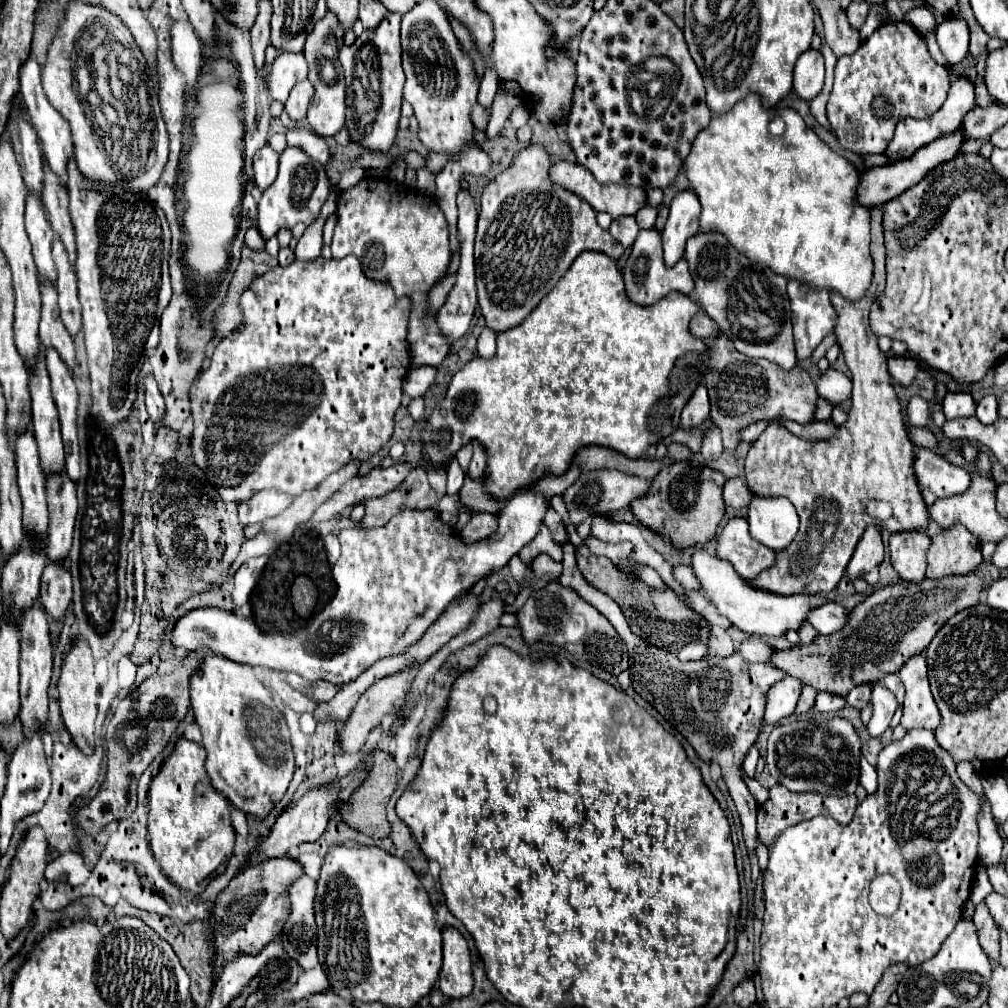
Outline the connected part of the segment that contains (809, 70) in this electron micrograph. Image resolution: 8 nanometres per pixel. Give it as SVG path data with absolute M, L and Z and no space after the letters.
M809 49L795 63L793 91L797 93L799 99L811 101L815 95L819 95L823 87L823 77L825 77L823 57L819 55L819 51Z

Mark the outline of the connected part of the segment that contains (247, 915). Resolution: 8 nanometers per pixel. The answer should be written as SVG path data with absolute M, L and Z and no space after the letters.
M291 857L265 859L245 867L237 877L231 879L229 887L217 895L211 923L213 923L213 947L231 961L239 951L255 953L261 951L267 941L277 939L291 911L289 887L303 875L303 865Z

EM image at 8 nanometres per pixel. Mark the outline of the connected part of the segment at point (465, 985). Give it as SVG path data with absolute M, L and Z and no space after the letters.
M455 927L443 929L443 967L437 985L449 999L467 997L473 991L471 953L465 937Z

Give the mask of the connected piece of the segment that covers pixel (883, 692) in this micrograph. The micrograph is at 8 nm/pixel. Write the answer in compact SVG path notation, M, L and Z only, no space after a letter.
M875 681L871 685L869 703L873 707L873 715L871 715L871 721L869 721L867 729L873 737L879 737L889 727L889 723L893 719L893 713L897 709L897 701L895 701L893 693L885 687L883 681Z

